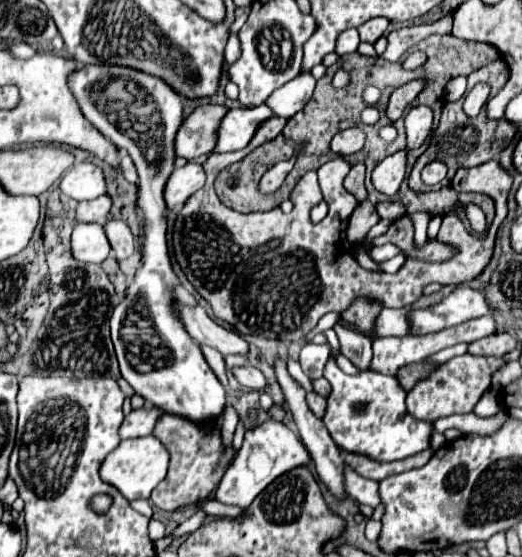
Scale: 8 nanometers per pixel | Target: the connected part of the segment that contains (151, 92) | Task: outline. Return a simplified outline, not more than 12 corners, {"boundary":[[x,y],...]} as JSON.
{"boundary":[[128,68],[68,86],[128,134],[144,218],[110,318],[122,378],[164,412],[218,418],[224,386],[176,312],[164,188],[182,100]]}

